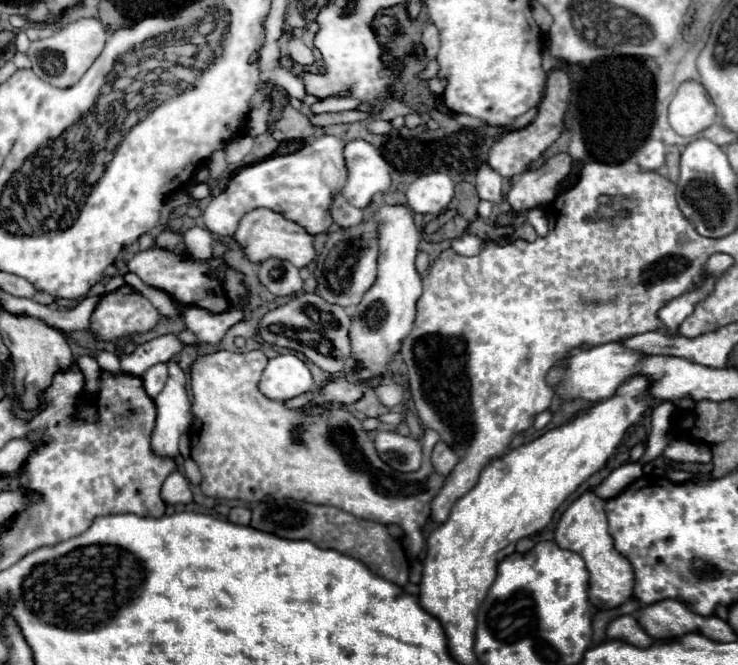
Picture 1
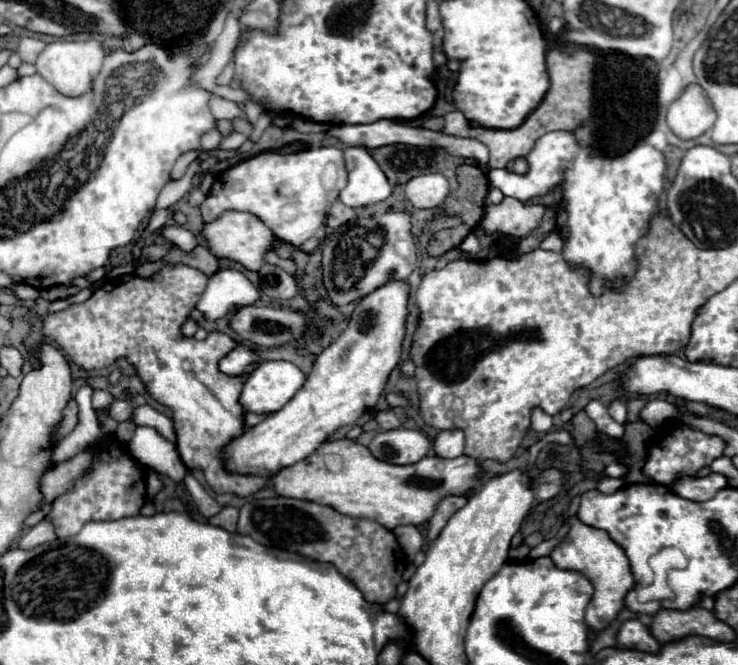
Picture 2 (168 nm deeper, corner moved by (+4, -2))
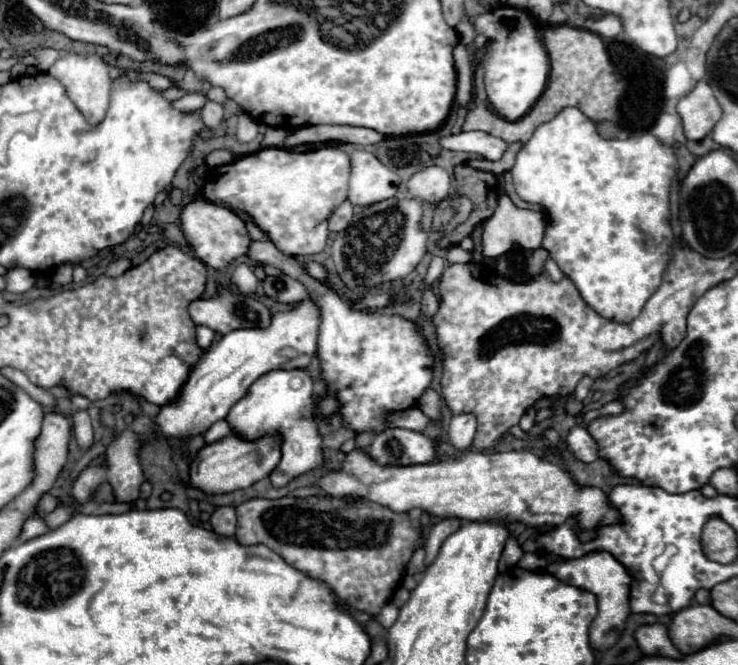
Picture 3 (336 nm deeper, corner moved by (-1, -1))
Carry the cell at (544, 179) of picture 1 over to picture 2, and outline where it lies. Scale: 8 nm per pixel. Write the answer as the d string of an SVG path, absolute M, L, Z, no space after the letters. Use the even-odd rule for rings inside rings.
M503 197L499 205L489 205L485 211L485 217L481 221L487 235L503 233L513 237L527 237L543 217L545 207L543 205L523 205L517 199Z

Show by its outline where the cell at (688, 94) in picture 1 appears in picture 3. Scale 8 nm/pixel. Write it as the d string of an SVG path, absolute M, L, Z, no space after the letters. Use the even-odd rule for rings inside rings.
M698 82L696 88L678 102L676 110L682 118L684 136L688 140L702 140L708 136L722 114L720 104L706 82Z

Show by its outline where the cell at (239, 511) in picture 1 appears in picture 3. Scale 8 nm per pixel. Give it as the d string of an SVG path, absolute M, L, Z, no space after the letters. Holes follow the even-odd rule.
M232 506L216 508L214 514L210 516L210 524L212 524L216 534L234 536L234 532L236 532L236 510Z

